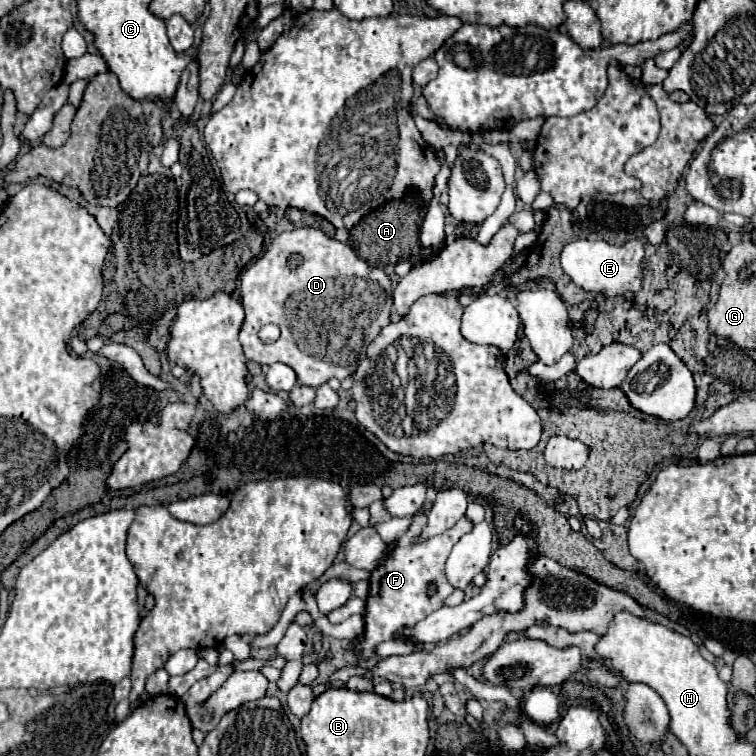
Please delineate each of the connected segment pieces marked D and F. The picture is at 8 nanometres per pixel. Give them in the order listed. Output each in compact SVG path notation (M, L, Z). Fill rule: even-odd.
M298 227L294 231L280 233L270 249L252 263L248 269L242 271L240 277L240 295L242 305L246 311L246 319L240 331L240 343L244 349L244 355L259 365L271 365L276 362L290 365L302 385L318 387L326 383L332 377L338 377L340 381L354 373L354 363L358 369L358 363L366 359L366 335L372 331L372 339L378 335L378 331L390 323L390 311L392 311L392 281L390 277L378 269L370 267L362 259L356 257L350 245L340 243L334 237L328 237L324 231L314 227ZM298 311L302 315L302 333L294 335L290 329L290 313ZM276 323L282 331L280 339L272 343L270 347L264 347L258 339L258 331L262 325Z
M428 513L416 515L412 525L394 541L392 549L386 553L386 557L380 561L380 565L370 573L370 591L366 599L366 613L364 613L364 633L360 635L360 641L356 643L356 659L358 661L370 661L376 657L376 645L384 641L402 641L402 643L414 643L420 645L416 639L406 637L400 633L404 627L414 627L426 615L432 611L438 611L444 605L444 599L454 591L454 587L448 583L444 565L452 551L452 547L462 539L462 535L470 533L474 529L474 523L464 515L454 529L448 529L440 535L420 539L428 523ZM434 581L438 585L438 593L434 597L426 595L426 585Z

